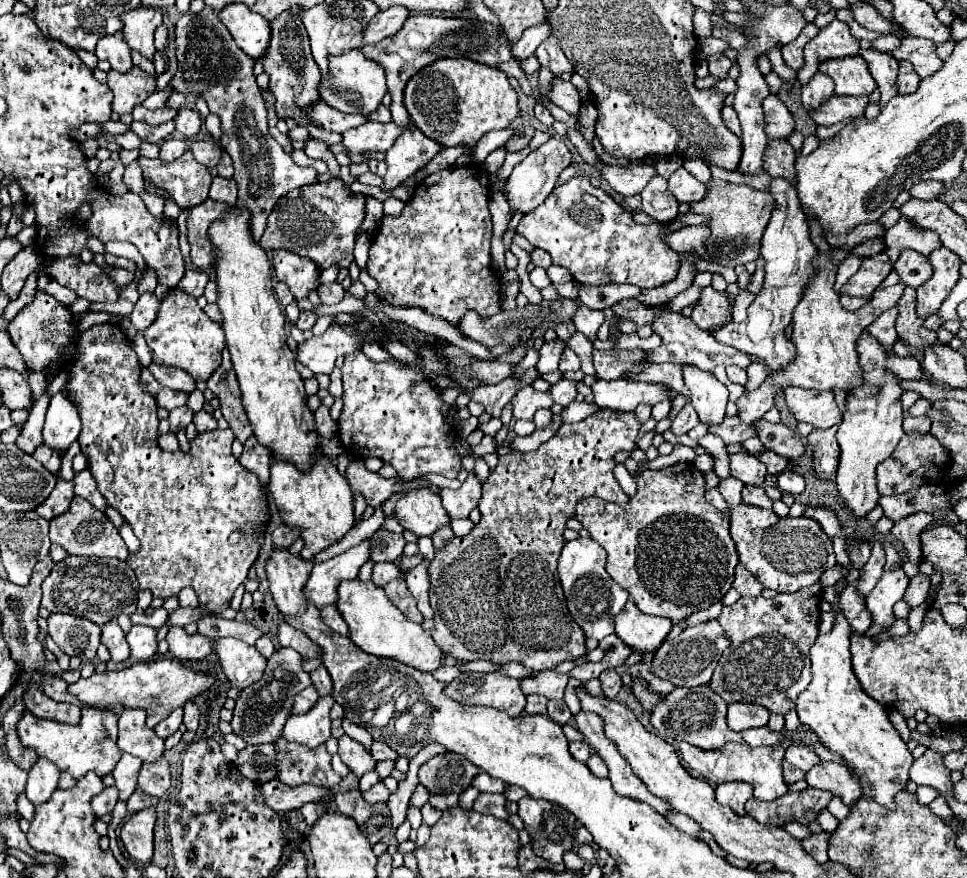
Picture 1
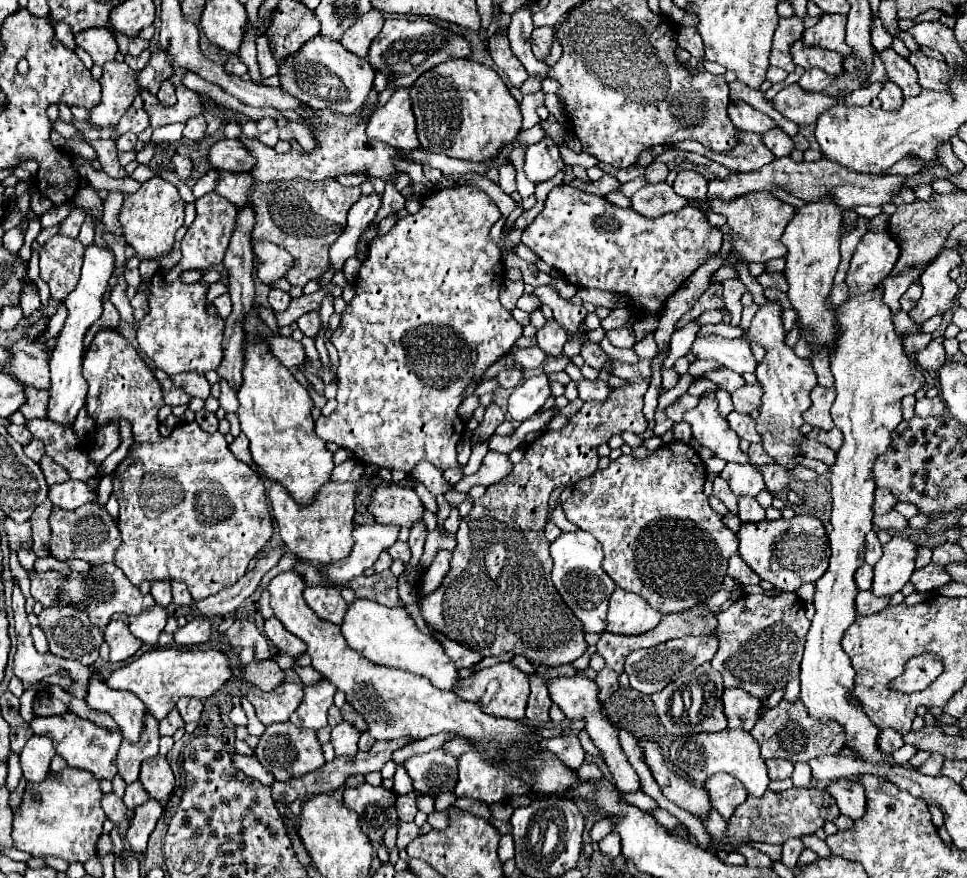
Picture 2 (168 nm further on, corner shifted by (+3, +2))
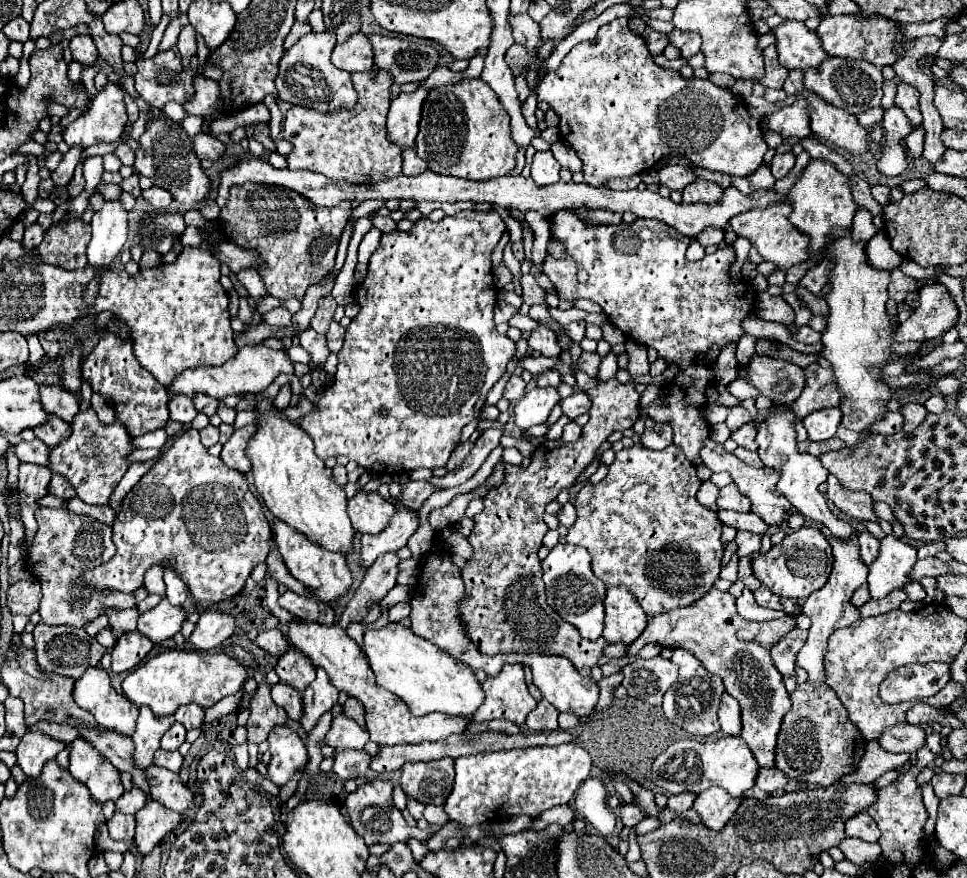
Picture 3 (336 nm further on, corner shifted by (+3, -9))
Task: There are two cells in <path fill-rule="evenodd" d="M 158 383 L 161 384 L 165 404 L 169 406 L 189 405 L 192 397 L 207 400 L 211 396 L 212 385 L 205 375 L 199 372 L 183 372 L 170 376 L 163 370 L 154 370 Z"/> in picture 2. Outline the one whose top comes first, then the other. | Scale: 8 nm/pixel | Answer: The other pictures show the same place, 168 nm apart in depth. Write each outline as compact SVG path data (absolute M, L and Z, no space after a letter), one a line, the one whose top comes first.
M160 369L154 370L154 375L158 383L161 384L165 404L169 406L189 405L192 397L182 388L175 386L175 383L171 381L170 375Z
M183 372L170 377L175 386L185 390L191 397L197 397L204 401L211 396L212 385L205 378L205 375L199 374L199 372Z

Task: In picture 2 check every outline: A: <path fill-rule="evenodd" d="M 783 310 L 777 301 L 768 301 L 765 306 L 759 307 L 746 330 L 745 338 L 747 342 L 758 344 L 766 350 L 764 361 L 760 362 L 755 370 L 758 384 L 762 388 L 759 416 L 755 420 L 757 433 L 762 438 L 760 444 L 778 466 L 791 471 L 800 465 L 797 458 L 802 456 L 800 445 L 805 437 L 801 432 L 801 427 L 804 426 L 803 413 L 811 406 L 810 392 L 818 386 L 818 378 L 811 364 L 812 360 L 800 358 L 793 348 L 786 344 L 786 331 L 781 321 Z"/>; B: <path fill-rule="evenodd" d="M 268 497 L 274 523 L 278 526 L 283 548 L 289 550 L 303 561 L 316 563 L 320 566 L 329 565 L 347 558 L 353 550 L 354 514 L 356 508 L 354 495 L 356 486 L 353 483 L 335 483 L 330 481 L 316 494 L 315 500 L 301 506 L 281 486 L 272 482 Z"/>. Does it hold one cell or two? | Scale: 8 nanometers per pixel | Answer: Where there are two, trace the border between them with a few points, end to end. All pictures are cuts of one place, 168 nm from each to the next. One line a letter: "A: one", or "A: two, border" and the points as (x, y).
A: one
B: one

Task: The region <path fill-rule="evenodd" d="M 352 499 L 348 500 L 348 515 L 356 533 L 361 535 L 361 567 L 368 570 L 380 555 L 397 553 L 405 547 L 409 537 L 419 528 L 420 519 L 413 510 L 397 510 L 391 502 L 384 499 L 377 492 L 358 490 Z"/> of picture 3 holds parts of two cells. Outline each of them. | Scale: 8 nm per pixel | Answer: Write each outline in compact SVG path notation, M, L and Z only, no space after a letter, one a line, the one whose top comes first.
M358 490L352 499L348 500L348 515L356 533L377 535L392 523L392 517L396 515L397 509L391 502L384 499L377 492L366 492Z
M397 510L392 523L377 535L361 535L361 567L368 570L380 555L397 553L405 547L409 537L419 528L420 519L413 510Z

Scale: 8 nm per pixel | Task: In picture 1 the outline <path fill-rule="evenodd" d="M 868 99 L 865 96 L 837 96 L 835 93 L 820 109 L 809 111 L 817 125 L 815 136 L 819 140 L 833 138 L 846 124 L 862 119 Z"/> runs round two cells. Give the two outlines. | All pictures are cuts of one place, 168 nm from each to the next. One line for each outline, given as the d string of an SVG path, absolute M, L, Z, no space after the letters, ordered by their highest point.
M832 95L820 109L809 111L816 125L832 126L836 122L849 119L858 120L864 117L868 97Z
M849 119L846 121L841 121L841 122L836 122L836 124L833 124L832 126L822 126L822 125L817 125L817 130L816 130L816 134L815 136L817 136L817 138L819 138L819 140L827 140L828 138L833 138L834 136L836 136L836 134L838 132L840 132L840 130L842 130L842 128L848 124L848 123L852 123L854 120L853 119Z

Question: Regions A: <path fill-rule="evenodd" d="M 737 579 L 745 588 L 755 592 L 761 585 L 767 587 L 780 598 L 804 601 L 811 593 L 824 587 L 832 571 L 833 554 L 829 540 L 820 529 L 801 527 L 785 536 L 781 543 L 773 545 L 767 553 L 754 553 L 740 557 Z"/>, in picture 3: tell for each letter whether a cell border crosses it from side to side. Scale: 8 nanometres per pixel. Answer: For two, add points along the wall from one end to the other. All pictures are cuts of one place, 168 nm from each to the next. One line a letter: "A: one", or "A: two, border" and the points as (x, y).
A: two, border (752, 556), (750, 560), (751, 570), (762, 584)

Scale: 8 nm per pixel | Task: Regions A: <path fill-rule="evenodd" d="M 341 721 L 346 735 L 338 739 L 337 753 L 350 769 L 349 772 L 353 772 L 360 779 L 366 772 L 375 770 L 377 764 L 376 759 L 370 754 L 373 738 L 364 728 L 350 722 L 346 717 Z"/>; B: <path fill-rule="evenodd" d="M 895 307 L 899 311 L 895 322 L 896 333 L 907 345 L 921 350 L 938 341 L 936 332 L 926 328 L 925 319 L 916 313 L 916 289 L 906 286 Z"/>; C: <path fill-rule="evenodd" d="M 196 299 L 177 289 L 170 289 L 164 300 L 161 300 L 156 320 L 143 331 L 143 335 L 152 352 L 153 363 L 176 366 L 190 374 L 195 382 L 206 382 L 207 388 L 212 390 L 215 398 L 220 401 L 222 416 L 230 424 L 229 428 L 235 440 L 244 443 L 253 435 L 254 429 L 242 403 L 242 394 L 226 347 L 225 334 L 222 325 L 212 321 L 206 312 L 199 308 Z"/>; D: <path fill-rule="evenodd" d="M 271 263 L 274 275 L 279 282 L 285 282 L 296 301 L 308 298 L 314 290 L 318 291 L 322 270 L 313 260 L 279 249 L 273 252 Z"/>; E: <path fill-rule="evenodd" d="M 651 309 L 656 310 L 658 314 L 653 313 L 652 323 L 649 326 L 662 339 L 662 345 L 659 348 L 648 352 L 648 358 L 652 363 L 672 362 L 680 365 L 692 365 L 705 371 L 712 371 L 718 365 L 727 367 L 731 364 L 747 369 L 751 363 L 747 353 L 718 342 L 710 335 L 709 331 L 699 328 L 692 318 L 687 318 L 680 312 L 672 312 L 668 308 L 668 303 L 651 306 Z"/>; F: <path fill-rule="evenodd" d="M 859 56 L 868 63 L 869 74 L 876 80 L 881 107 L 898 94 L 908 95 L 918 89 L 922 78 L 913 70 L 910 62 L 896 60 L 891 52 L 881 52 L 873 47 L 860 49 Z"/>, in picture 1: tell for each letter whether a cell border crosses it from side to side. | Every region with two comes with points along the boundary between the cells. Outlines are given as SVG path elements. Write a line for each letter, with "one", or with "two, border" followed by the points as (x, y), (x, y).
A: two, border (346, 735), (355, 739), (369, 751)
B: one
C: two, border (226, 349), (221, 352), (221, 361), (207, 378), (207, 381)
D: one
E: one
F: two, border (899, 61), (895, 80), (898, 93)

